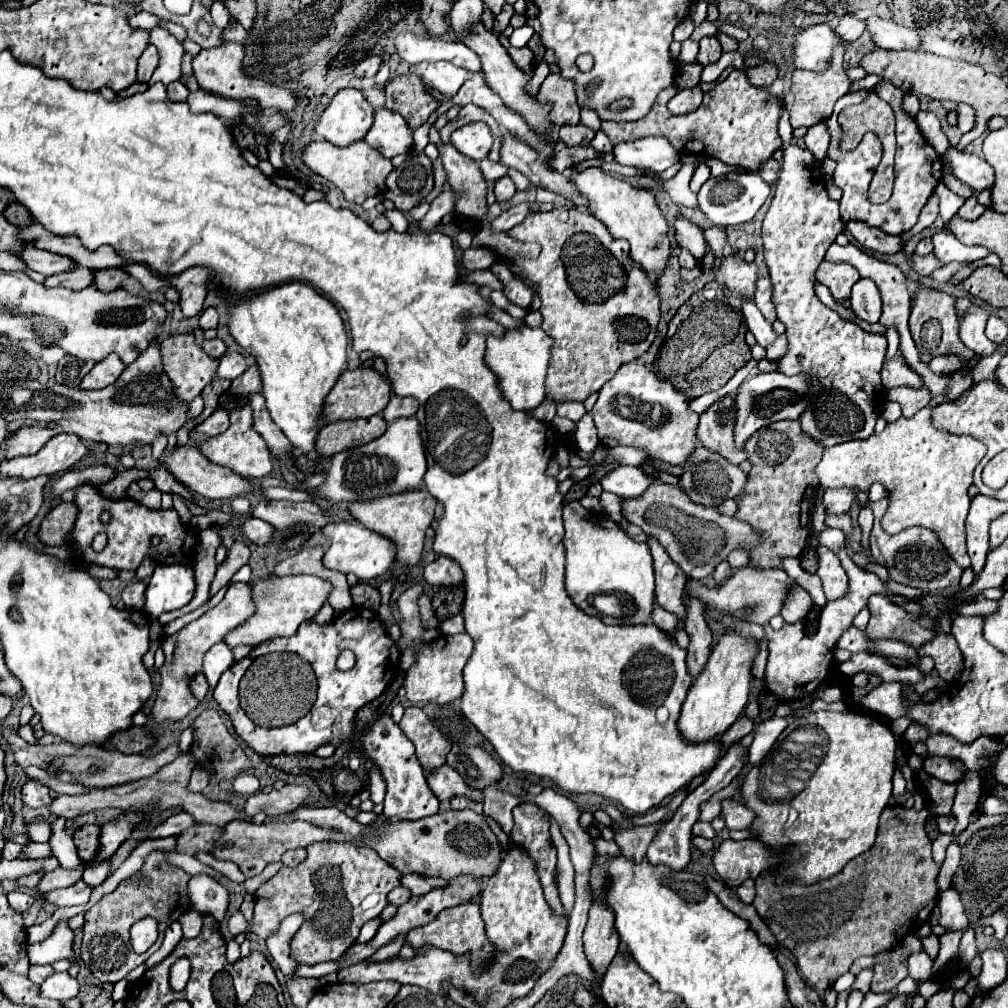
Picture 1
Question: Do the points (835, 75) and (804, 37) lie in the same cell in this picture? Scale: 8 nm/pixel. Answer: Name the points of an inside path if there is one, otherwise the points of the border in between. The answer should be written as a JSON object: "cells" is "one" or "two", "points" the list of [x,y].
{"cells":"two","points":[[796,69],[804,69],[824,73],[829,68],[829,65],[831,64],[831,59],[833,58],[833,55],[838,49],[838,46],[844,47]]}

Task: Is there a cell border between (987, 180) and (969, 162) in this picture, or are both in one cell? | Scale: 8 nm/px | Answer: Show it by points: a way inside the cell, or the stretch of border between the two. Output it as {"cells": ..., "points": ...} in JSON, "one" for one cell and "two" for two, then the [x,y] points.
{"cells":"one","points":[[989,177]]}

